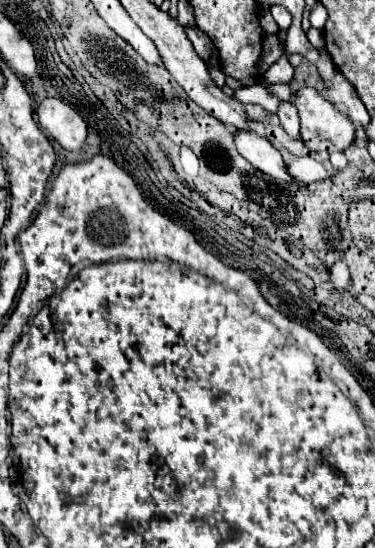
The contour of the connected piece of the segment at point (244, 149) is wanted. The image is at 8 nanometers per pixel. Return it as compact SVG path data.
M237 132L235 144L237 144L239 154L247 158L257 170L261 170L263 174L271 178L291 184L291 176L285 168L285 162L269 140L257 136L255 132Z

